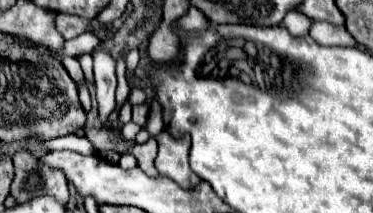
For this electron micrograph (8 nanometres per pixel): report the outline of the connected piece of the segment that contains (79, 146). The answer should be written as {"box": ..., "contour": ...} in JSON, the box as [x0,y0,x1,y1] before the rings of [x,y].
{"box":[47,134,97,156],"contour":[[[69,134],[69,136],[63,136],[63,138],[47,140],[47,150],[59,150],[59,148],[69,148],[69,150],[75,150],[75,152],[85,154],[85,156],[97,154],[93,144],[85,136],[77,136],[77,134]]]}

